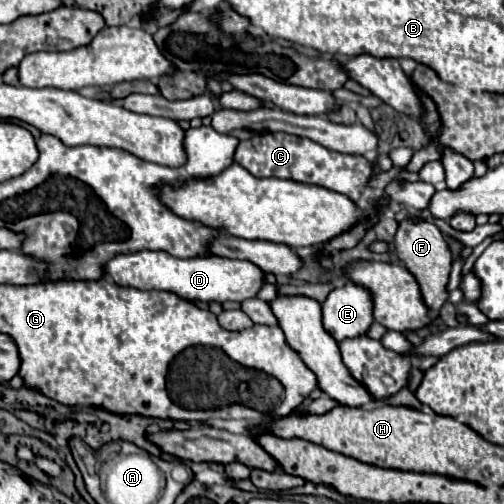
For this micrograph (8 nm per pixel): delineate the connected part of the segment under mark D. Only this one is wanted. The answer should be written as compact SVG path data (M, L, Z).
M138 251L130 255L116 255L106 263L106 273L122 287L136 289L158 289L170 291L186 301L202 303L224 303L224 301L246 301L256 297L262 287L264 273L250 261L226 259L226 257L196 257L196 259L178 259L164 251Z

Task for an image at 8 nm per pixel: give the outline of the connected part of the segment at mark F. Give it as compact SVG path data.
M408 217L398 227L398 233L394 239L394 253L404 263L404 267L414 275L414 279L420 283L420 293L422 293L424 305L432 313L438 313L440 307L444 305L444 301L448 299L446 283L448 283L450 267L452 267L452 255L450 255L444 235L438 231L438 227L432 221Z

